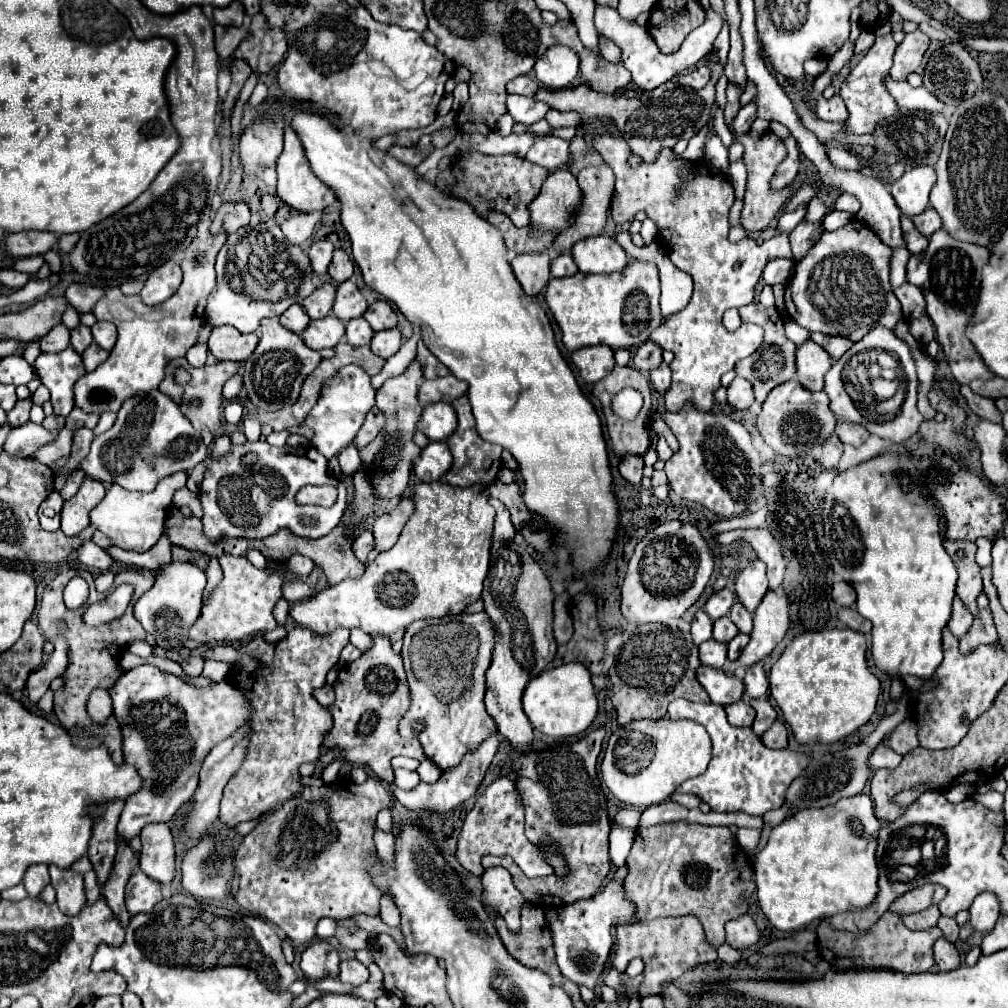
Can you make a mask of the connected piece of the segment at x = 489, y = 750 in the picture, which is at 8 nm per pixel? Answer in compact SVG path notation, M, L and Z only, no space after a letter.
M495 732L495 736L487 738L475 752L469 752L463 758L463 764L459 764L459 768L443 770L441 778L435 784L421 782L415 790L409 790L409 792L397 788L395 784L391 784L391 792L397 798L397 802L401 802L409 812L425 810L425 812L435 812L435 814L449 814L449 812L453 812L457 806L461 806L467 798L471 798L477 792L477 788L479 788L479 784L481 784L481 780L483 780L483 776L487 772L487 766L491 764L493 756L497 752L497 746L499 746L499 736Z

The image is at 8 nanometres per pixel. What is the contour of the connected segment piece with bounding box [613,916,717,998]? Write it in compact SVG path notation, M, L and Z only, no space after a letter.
M679 916L679 918L663 918L663 920L645 920L633 922L617 928L617 954L613 966L617 970L625 970L631 958L639 956L645 962L645 982L639 986L639 994L651 996L661 994L663 986L675 982L687 970L695 968L697 964L715 962L717 952L703 940L703 926L697 916Z

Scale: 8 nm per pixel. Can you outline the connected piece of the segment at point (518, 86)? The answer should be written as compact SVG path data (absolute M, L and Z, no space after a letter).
M519 76L507 84L509 94L521 94L521 96L535 96L537 94L537 80L529 76Z

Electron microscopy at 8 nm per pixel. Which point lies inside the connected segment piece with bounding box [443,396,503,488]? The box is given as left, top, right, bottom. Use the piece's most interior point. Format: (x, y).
(475, 461)

